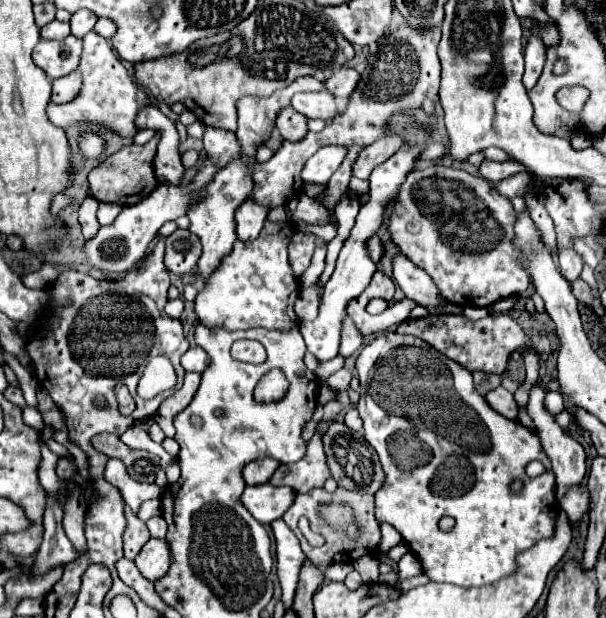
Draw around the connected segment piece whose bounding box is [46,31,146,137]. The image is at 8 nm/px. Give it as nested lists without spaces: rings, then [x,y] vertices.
[[[90,31],[84,37],[84,51],[82,51],[78,69],[82,71],[82,79],[84,79],[84,87],[82,87],[80,95],[66,105],[50,105],[46,109],[48,119],[56,127],[62,127],[62,129],[66,129],[78,121],[88,121],[88,123],[96,123],[100,127],[112,129],[122,137],[134,137],[136,135],[134,115],[138,113],[138,107],[142,107],[142,103],[146,103],[146,93],[132,83],[126,67],[116,57],[112,45],[96,31]]]

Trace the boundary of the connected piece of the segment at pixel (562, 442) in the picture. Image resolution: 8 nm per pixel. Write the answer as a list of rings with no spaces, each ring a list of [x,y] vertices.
[[[538,385],[532,387],[532,389],[530,389],[530,403],[526,405],[526,411],[528,411],[528,415],[532,417],[532,421],[534,421],[534,425],[536,425],[536,433],[538,433],[538,437],[540,437],[540,443],[542,443],[544,453],[546,453],[546,455],[550,457],[550,461],[552,461],[552,471],[554,471],[554,475],[556,475],[556,479],[558,479],[556,497],[561,499],[570,485],[576,485],[576,483],[580,483],[580,481],[584,479],[584,475],[586,475],[586,455],[584,455],[582,445],[570,435],[570,431],[562,429],[562,427],[556,423],[556,417],[554,417],[554,415],[546,409],[546,405],[544,405],[544,397],[546,397],[546,391],[544,391],[542,387],[538,387]]]

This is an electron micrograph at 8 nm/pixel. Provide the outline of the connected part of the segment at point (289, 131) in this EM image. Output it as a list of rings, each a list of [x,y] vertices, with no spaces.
[[[286,107],[278,113],[278,119],[276,119],[276,127],[280,131],[280,135],[286,139],[286,141],[302,141],[308,133],[308,125],[306,125],[306,117],[298,111],[294,111],[292,107]]]

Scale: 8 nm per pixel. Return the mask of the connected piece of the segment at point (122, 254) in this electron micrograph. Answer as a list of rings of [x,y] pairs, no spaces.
[[[204,157],[200,163],[200,169],[196,171],[194,179],[188,185],[160,185],[154,189],[152,195],[142,199],[140,203],[122,207],[122,211],[114,219],[114,223],[100,227],[96,237],[84,243],[84,255],[86,255],[88,263],[94,265],[96,269],[110,271],[110,273],[126,273],[126,271],[134,269],[146,257],[146,249],[148,249],[150,241],[156,237],[158,229],[166,221],[186,215],[188,209],[196,203],[194,197],[202,189],[206,189],[206,185],[214,179],[216,171],[218,171],[218,163],[210,157]]]

